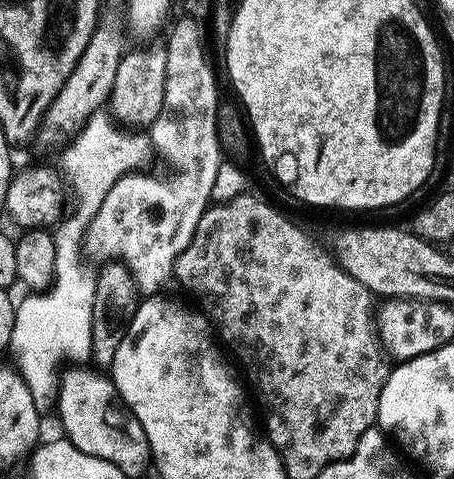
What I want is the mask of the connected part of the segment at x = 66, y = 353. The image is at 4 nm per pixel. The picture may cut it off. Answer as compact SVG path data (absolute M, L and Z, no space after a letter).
M100 111L85 123L64 152L65 164L73 175L73 186L78 194L77 213L66 215L53 232L56 275L53 276L52 288L40 294L22 295L20 301L29 308L25 320L49 320L49 324L57 324L57 360L62 365L68 362L77 366L90 359L91 310L97 285L91 272L89 276L88 270L81 266L85 230L111 186L115 186L115 182L126 173L148 169L145 167L155 160L155 149L148 135L134 134Z

